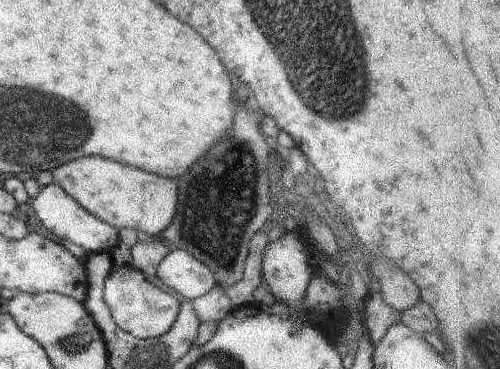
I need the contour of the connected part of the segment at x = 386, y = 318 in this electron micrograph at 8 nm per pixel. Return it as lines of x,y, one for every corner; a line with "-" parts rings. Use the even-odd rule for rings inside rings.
370,272
370,275
372,278
368,292
369,297
363,302
364,318
366,318
364,328
368,330
370,340
376,346
392,325
402,323
402,313
384,302
378,279
373,277
372,272

